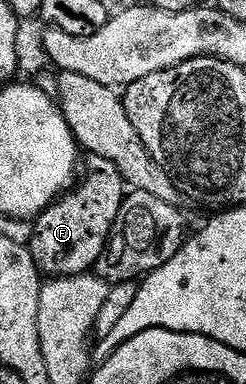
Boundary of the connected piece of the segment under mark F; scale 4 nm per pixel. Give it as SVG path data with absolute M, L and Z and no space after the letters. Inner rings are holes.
M87 155L80 182L48 205L33 221L34 233L28 247L39 273L46 278L87 275L100 254L104 254L104 246L110 241L110 231L127 195L128 188L118 167L108 162L108 158Z

